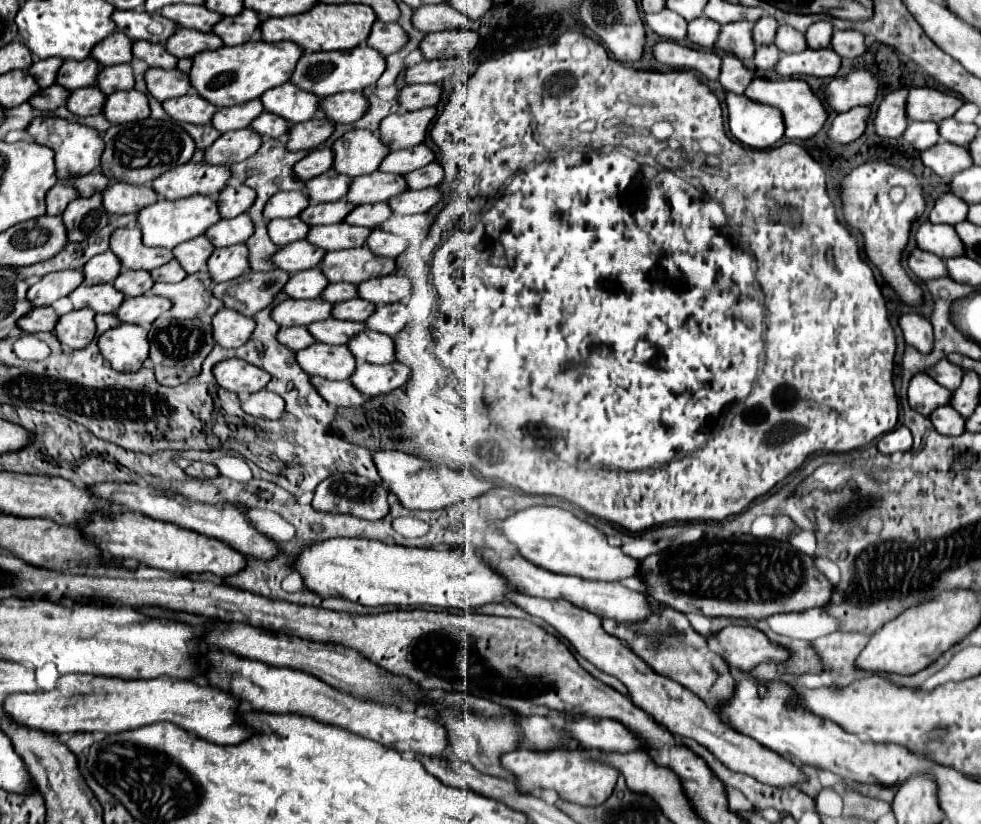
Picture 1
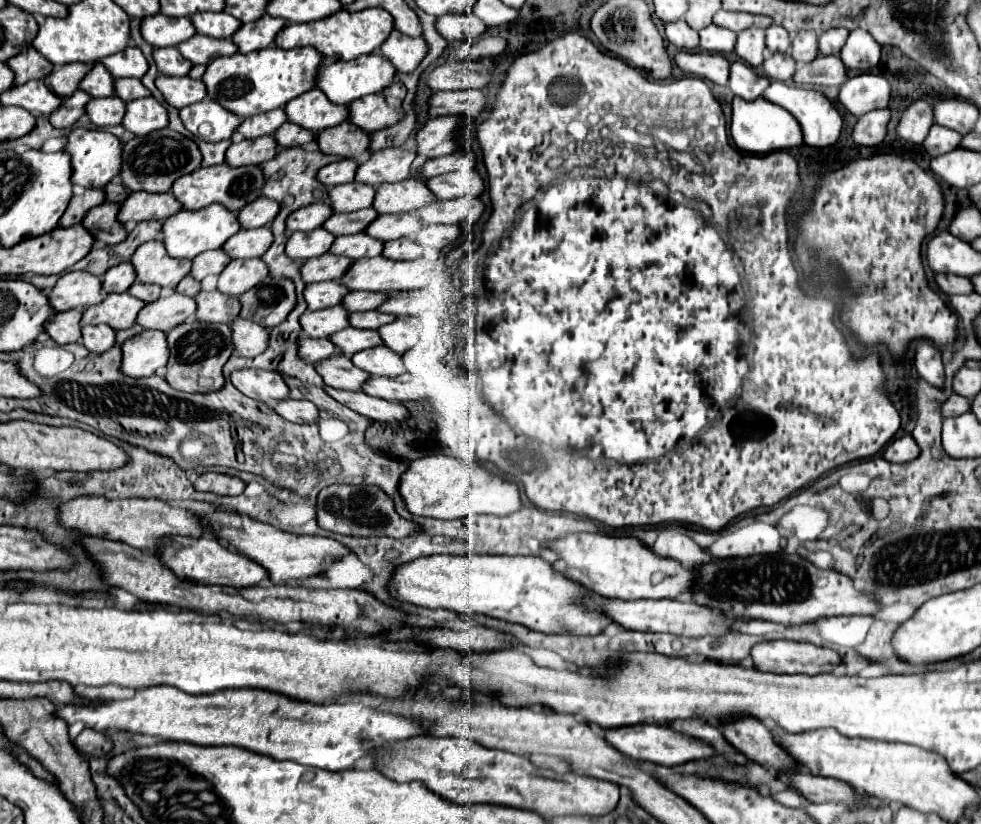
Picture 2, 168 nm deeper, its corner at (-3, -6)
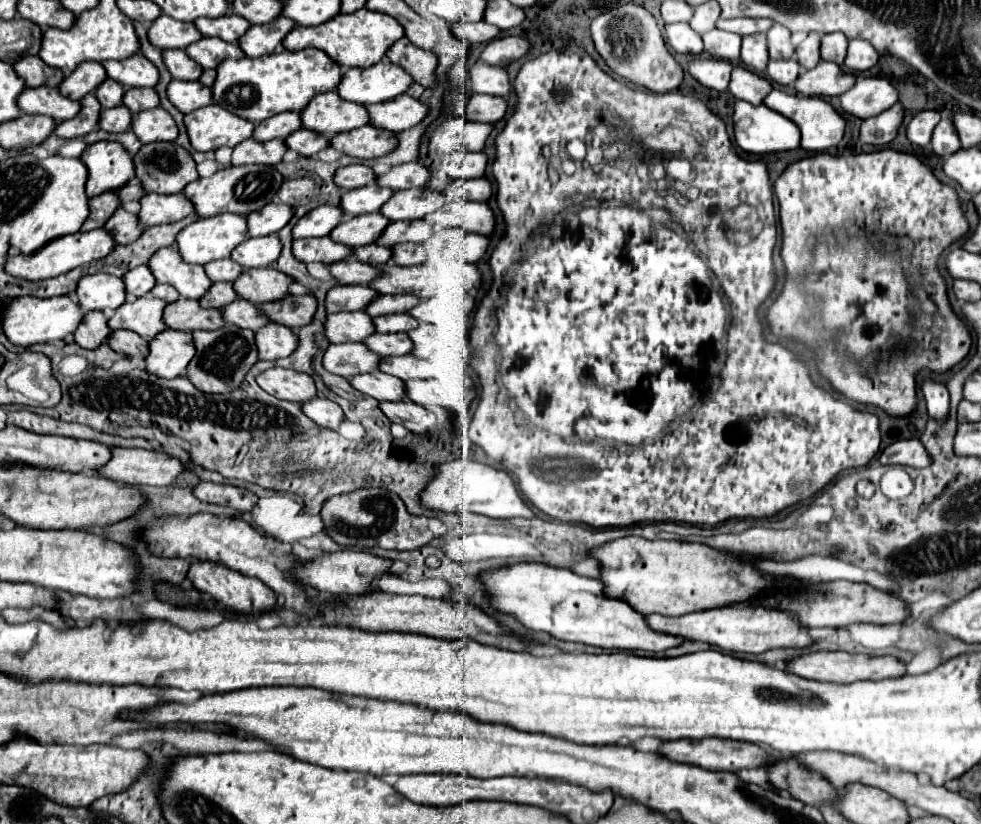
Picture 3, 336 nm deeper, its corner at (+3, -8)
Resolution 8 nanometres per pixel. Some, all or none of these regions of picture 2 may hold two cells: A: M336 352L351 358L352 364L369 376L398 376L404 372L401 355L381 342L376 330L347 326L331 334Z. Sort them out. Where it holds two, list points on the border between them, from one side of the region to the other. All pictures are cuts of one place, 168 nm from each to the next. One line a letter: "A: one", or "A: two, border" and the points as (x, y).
A: two, border (382, 345), (378, 344), (360, 349), (351, 357)

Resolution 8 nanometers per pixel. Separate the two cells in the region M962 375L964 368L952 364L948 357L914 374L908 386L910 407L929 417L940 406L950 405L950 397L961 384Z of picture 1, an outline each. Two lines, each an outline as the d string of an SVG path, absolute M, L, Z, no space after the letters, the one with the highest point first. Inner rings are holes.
M946 357L938 361L938 364L925 369L924 373L929 374L935 382L953 393L954 389L957 389L962 382L964 368L958 367L957 364L952 364L948 357Z
M924 371L914 374L908 386L908 403L910 407L929 417L940 406L950 405L952 392L935 382Z

